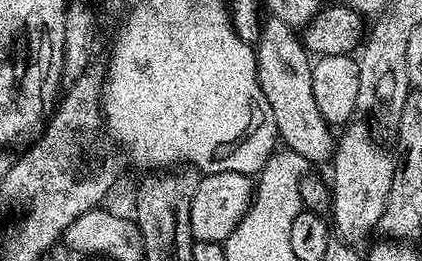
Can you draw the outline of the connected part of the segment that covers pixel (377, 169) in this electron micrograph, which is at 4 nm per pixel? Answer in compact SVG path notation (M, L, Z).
M356 119L347 126L348 134L339 138L330 162L330 219L339 240L347 243L366 240L372 229L374 233L382 219L382 211L386 211L386 199L392 186L393 158L388 158L387 151L380 149L379 143L372 138L373 130L365 125Z

